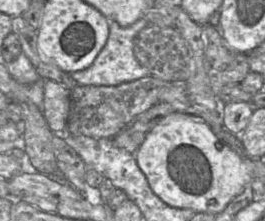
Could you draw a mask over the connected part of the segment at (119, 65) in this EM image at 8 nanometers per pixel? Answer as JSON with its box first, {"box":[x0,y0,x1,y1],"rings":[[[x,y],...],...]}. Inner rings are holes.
{"box":[67,17,150,86],"rings":[[[142,17],[128,27],[122,27],[115,20],[109,20],[109,36],[107,42],[93,63],[84,70],[67,73],[80,86],[118,86],[125,82],[149,76],[149,70],[143,67],[135,58],[133,47],[135,37],[143,28],[150,25],[150,23]]]}

